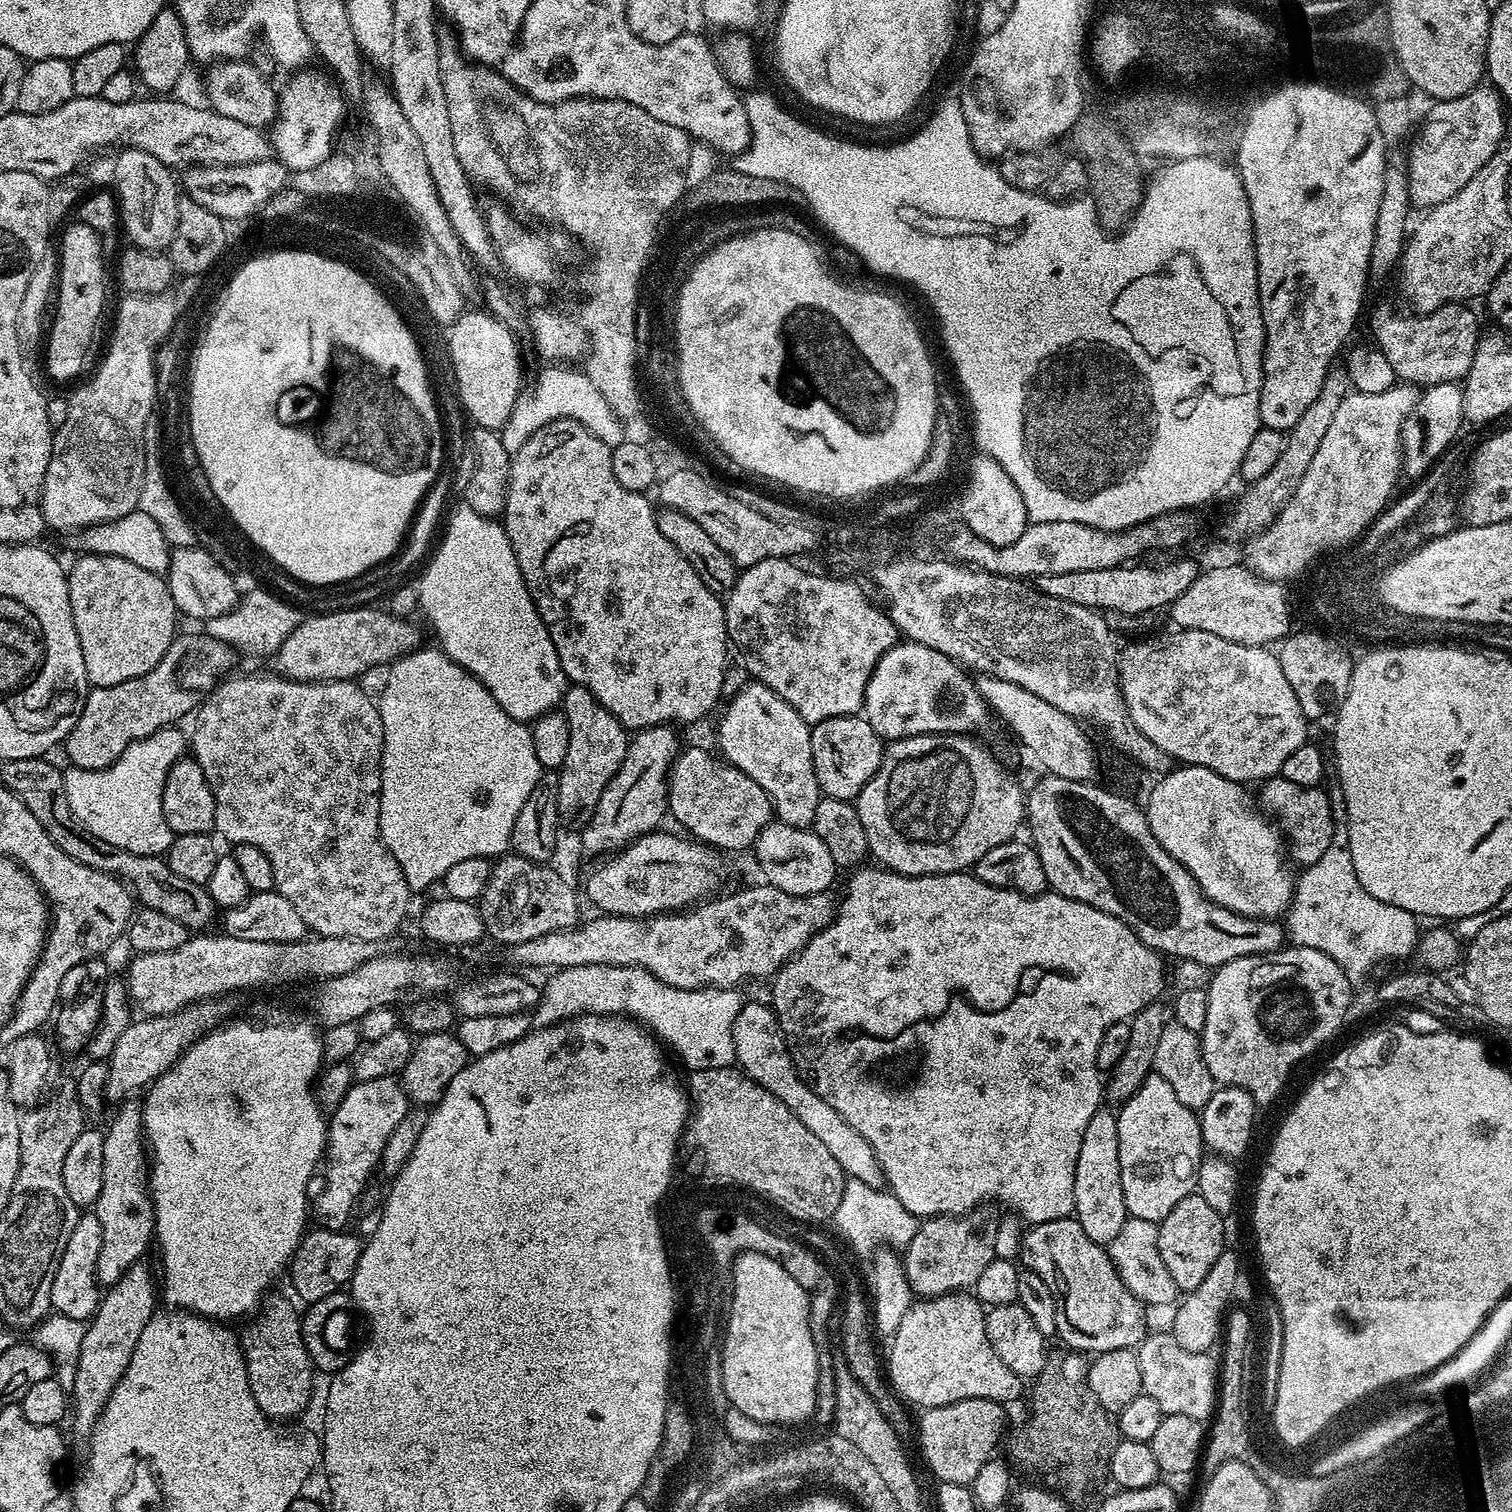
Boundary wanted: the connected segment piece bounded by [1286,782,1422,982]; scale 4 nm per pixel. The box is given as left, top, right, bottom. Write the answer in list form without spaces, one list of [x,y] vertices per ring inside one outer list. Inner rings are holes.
[[[1338,782],[1327,785],[1326,791],[1330,798],[1331,817],[1334,821],[1332,844],[1326,846],[1326,854],[1322,854],[1318,862],[1307,865],[1301,871],[1304,873],[1295,877],[1296,889],[1292,892],[1292,904],[1286,913],[1286,932],[1293,945],[1322,950],[1322,954],[1334,958],[1334,962],[1342,966],[1349,980],[1359,982],[1375,964],[1380,964],[1383,960],[1400,960],[1403,956],[1410,955],[1421,941],[1422,929],[1416,925],[1419,923],[1415,914],[1402,910],[1402,906],[1390,906],[1390,902],[1374,898],[1374,894],[1370,894],[1364,889],[1362,882],[1358,882],[1358,874],[1354,872],[1354,858],[1350,858],[1348,849],[1345,795]]]

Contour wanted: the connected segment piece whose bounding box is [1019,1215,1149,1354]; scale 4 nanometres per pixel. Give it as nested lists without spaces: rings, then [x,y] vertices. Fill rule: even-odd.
[[[1075,1215],[1054,1218],[1054,1222],[1033,1224],[1027,1231],[1024,1241],[1020,1244],[1019,1263],[1027,1271],[1038,1274],[1042,1282],[1046,1282],[1046,1286],[1052,1288],[1060,1310],[1060,1321],[1056,1324],[1059,1339],[1064,1339],[1069,1349],[1081,1354],[1095,1354],[1123,1348],[1139,1349],[1149,1331],[1148,1324],[1144,1321],[1145,1305],[1140,1303],[1137,1296],[1130,1294],[1107,1251],[1086,1236]]]

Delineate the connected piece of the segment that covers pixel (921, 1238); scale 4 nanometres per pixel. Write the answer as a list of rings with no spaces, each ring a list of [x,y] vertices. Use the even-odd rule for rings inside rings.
[[[973,1210],[959,1216],[930,1216],[919,1225],[913,1240],[903,1249],[906,1278],[920,1298],[944,1296],[947,1292],[975,1289],[982,1270],[997,1259],[996,1224],[985,1210]]]

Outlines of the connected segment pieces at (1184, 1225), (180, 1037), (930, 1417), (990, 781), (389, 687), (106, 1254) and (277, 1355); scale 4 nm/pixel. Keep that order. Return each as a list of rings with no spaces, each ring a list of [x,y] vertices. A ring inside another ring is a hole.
[[[1198,1194],[1182,1198],[1164,1220],[1159,1221],[1156,1233],[1158,1234],[1158,1254],[1162,1254],[1162,1262],[1166,1270],[1170,1270],[1170,1278],[1176,1283],[1181,1293],[1193,1292],[1202,1286],[1202,1278],[1210,1274],[1210,1266],[1226,1250],[1224,1244],[1225,1217],[1218,1210],[1213,1210]]]
[[[197,1002],[175,1012],[173,1016],[150,1016],[133,1019],[122,1030],[122,1038],[114,1042],[114,1050],[108,1055],[106,1082],[102,1093],[105,1101],[124,1102],[135,1088],[145,1085],[171,1068],[175,1060],[200,1039],[205,1032],[214,1028],[219,1020],[220,1008],[216,1002]]]
[[[970,1398],[969,1400],[963,1400],[962,1402],[954,1402],[953,1404],[947,1404],[946,1406],[938,1406],[937,1408],[925,1408],[918,1416],[918,1440],[920,1436],[920,1452],[924,1455],[924,1460],[928,1463],[928,1468],[937,1476],[937,1481],[940,1484],[967,1484],[971,1485],[972,1481],[978,1478],[978,1472],[982,1469],[982,1466],[986,1465],[988,1460],[993,1459],[996,1447],[1001,1447],[1002,1441],[1006,1436],[1006,1428],[1004,1432],[1004,1408],[1005,1405],[999,1400],[987,1400],[986,1398]]]
[[[931,732],[925,736],[903,736],[901,740],[891,741],[884,749],[884,757],[870,782],[862,786],[862,790],[856,796],[854,807],[858,814],[858,822],[862,822],[862,830],[866,834],[868,851],[874,857],[877,856],[883,867],[901,872],[904,876],[929,876],[930,874],[950,874],[971,869],[986,854],[986,850],[994,850],[994,846],[1002,846],[1002,842],[1013,839],[1016,832],[1026,820],[1026,792],[1020,789],[1020,784],[996,761],[996,756],[984,744],[979,744],[979,739],[968,734],[945,734],[943,732]]]
[[[424,651],[407,652],[405,656],[399,656],[387,665],[388,677],[384,680],[384,689],[381,690],[380,696],[378,695],[382,734],[384,735],[384,749],[380,763],[380,837],[384,839],[388,853],[398,862],[408,887],[412,890],[428,888],[435,880],[436,883],[443,881],[446,870],[450,870],[450,866],[455,866],[457,862],[463,862],[466,858],[478,858],[479,856],[496,858],[507,853],[512,842],[514,822],[542,775],[537,755],[534,754],[531,727],[527,723],[510,718],[510,714],[506,714],[506,710],[502,710],[494,702],[491,694],[473,676],[469,676],[463,668],[452,663],[443,652]]]
[[[139,1103],[119,1105],[112,1125],[104,1132],[102,1150],[102,1194],[98,1194],[94,1211],[102,1222],[102,1250],[98,1250],[96,1283],[111,1286],[136,1264],[150,1248],[154,1236],[152,1198],[146,1179],[146,1144],[142,1139],[142,1108]]]
[[[274,1296],[267,1299],[263,1309],[264,1314],[249,1321],[250,1324],[243,1332],[241,1330],[238,1339],[244,1355],[244,1365],[247,1366],[247,1380],[250,1382],[251,1393],[254,1394],[254,1402],[258,1402],[258,1410],[262,1410],[262,1414],[266,1414],[273,1422],[288,1422],[291,1416],[298,1415],[307,1406],[308,1399],[312,1396],[314,1365],[305,1348],[304,1336],[301,1334],[299,1311],[296,1312],[286,1299]]]

